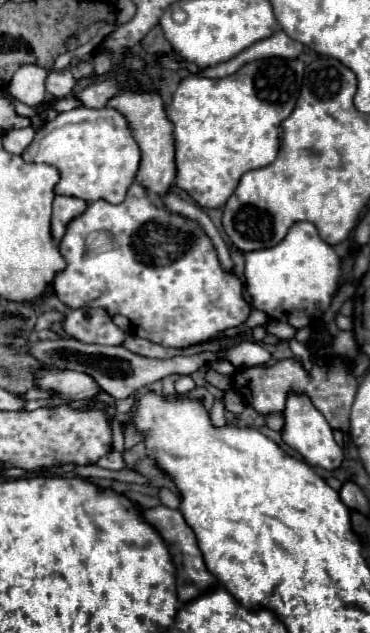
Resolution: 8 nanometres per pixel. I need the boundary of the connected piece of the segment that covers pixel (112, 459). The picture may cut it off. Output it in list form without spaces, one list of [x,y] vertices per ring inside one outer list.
[[[113,449],[100,458],[94,465],[110,470],[121,470],[125,468],[122,453]]]

